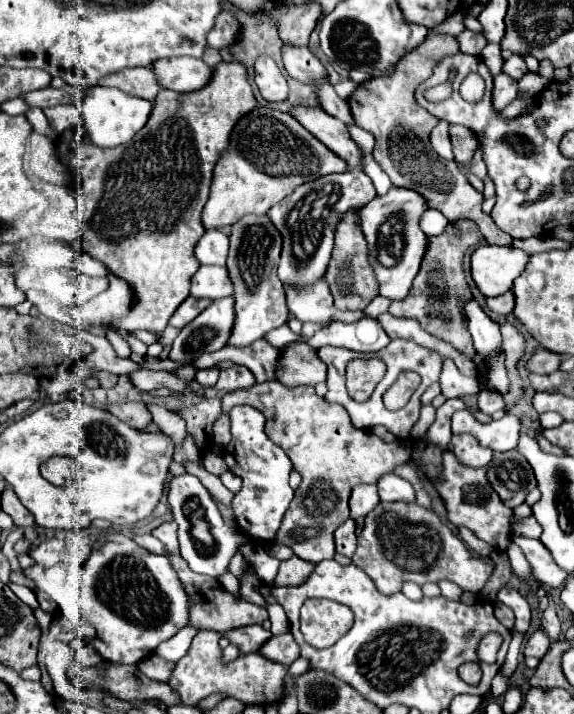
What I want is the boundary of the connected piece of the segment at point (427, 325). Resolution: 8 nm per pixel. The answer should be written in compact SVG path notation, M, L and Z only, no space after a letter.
M471 219L453 221L445 227L445 231L441 235L429 237L421 269L419 269L417 277L413 279L413 287L411 287L409 295L403 301L391 303L391 307L389 307L389 313L393 317L407 317L407 319L419 321L419 325L427 333L451 343L457 351L461 351L469 359L473 359L475 347L473 347L473 339L469 339L469 331L467 331L465 303L469 299L473 299L473 295L471 295L465 275L463 275L463 255L471 245L479 243L481 239L483 239L483 235Z

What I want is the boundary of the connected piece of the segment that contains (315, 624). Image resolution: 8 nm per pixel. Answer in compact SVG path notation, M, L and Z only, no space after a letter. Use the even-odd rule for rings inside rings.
M307 599L301 607L301 633L305 643L327 649L353 625L353 611L329 599Z

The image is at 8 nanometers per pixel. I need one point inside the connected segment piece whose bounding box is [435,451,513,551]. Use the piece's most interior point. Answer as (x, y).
(470, 502)

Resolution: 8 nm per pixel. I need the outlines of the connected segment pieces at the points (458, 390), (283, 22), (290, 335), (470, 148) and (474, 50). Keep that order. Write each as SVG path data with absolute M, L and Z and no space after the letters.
M451 359L445 361L445 365L443 365L441 377L439 377L439 385L441 385L441 393L445 397L465 397L465 395L479 393L477 379L461 375Z
M309 3L307 7L293 7L293 11L281 13L275 23L279 27L279 37L283 45L301 47L309 43L309 35L315 29L317 19L321 17L321 7Z
M283 325L281 329L265 335L265 339L269 339L269 343L273 343L277 349L281 349L285 343L291 343L291 341L299 341L301 335L295 335L287 325Z
M449 125L449 135L453 143L455 161L469 163L473 157L473 151L477 149L477 139L473 139L473 133L461 125Z
M465 29L463 33L459 33L455 39L459 41L461 51L463 51L463 53L471 53L471 55L481 55L483 47L487 45L487 43L485 43L485 37L483 37L481 33L473 33L473 31L469 31L469 29Z

